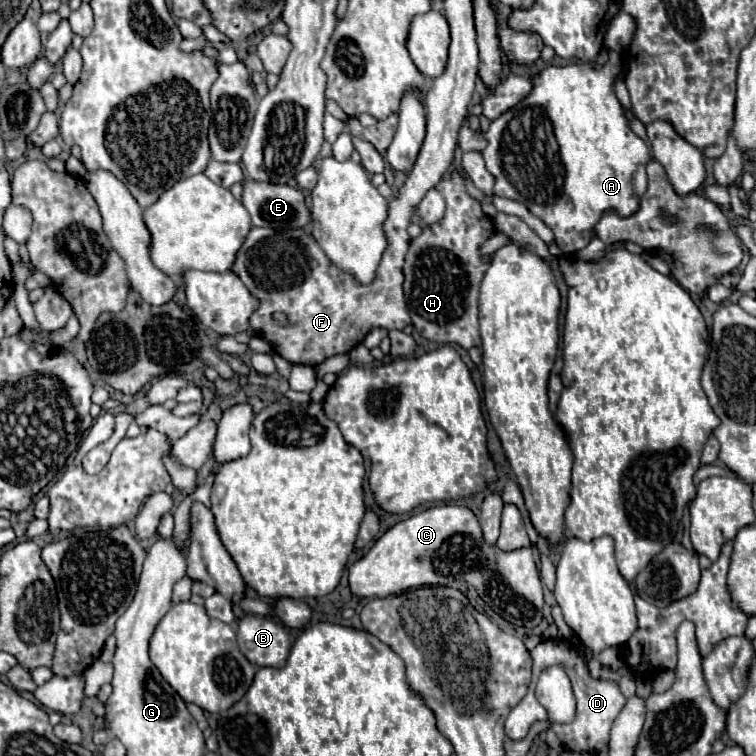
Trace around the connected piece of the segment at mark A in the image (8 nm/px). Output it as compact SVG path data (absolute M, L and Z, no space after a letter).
M579 64L579 66L563 66L563 68L555 68L555 66L549 66L545 68L535 80L535 88L531 90L531 94L521 102L517 104L515 108L507 110L505 114L501 114L499 118L495 118L489 126L489 130L485 132L485 138L487 138L487 148L483 150L483 158L487 162L487 170L497 178L495 182L495 188L493 192L497 196L505 196L505 198L511 198L511 200L517 200L521 204L527 206L527 210L531 214L535 214L537 218L541 218L555 234L555 244L563 250L563 254L575 254L579 250L583 250L591 238L593 238L593 228L595 224L601 220L603 212L605 210L613 210L615 214L619 216L631 216L633 212L637 212L639 208L639 200L641 196L645 194L647 190L647 172L645 172L645 166L647 162L651 160L651 154L649 154L649 148L647 144L629 128L627 124L627 118L623 114L623 106L619 104L617 96L613 94L613 78L605 76L603 70L595 70L593 66L585 66L585 64Z

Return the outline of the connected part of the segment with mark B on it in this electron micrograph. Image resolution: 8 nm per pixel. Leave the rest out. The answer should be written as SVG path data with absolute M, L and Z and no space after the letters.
M245 614L239 622L237 642L247 660L255 666L281 668L291 650L287 628L275 620L255 614Z

